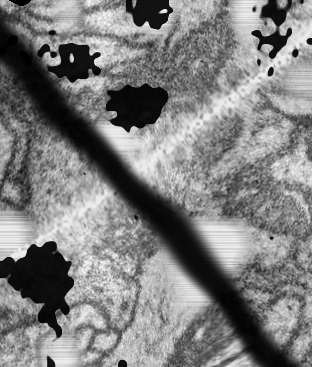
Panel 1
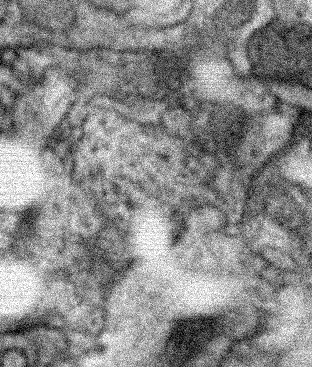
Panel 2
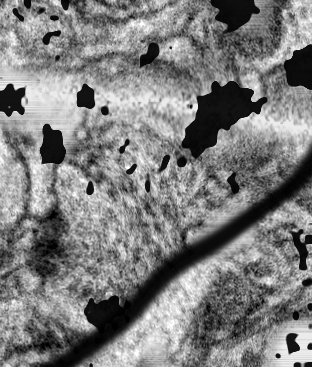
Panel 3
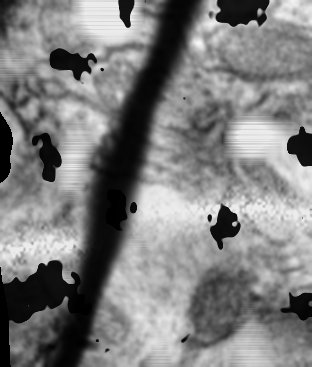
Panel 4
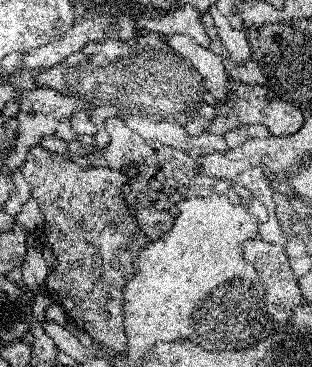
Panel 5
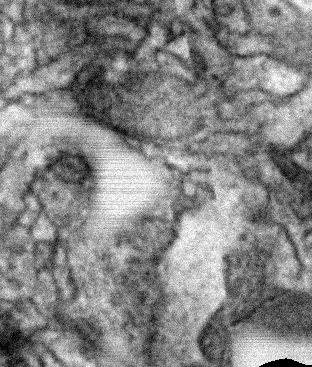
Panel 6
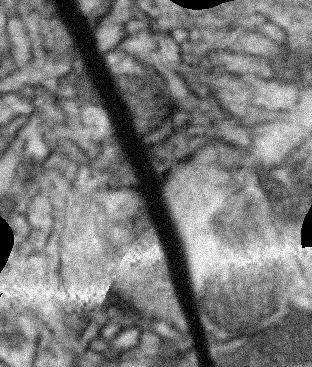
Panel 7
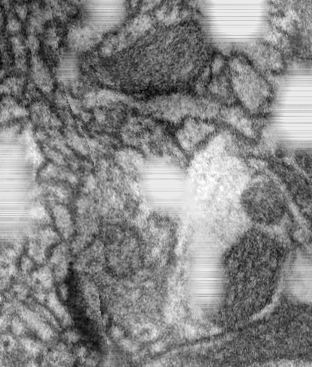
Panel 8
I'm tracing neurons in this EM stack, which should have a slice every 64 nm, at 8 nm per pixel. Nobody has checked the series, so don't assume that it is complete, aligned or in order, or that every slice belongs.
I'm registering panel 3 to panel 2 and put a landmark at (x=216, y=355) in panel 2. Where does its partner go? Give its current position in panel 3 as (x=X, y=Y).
(x=224, y=343)

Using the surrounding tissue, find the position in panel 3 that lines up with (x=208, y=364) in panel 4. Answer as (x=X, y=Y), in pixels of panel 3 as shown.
(x=221, y=362)

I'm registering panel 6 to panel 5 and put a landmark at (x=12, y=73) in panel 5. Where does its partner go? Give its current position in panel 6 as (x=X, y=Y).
(x=22, y=92)

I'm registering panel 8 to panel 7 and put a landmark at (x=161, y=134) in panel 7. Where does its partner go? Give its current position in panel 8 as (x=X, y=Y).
(x=202, y=79)

